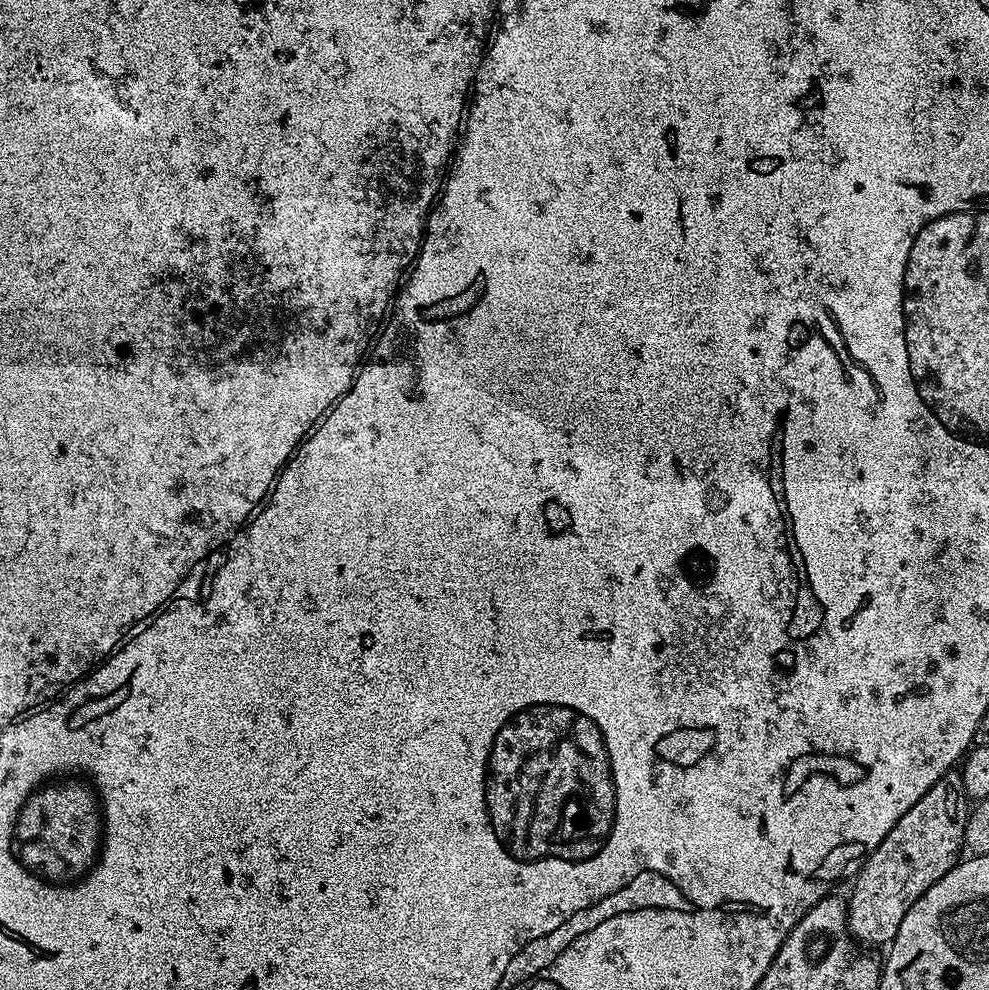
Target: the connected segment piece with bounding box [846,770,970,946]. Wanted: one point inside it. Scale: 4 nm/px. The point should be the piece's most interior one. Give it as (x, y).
(925, 844)

